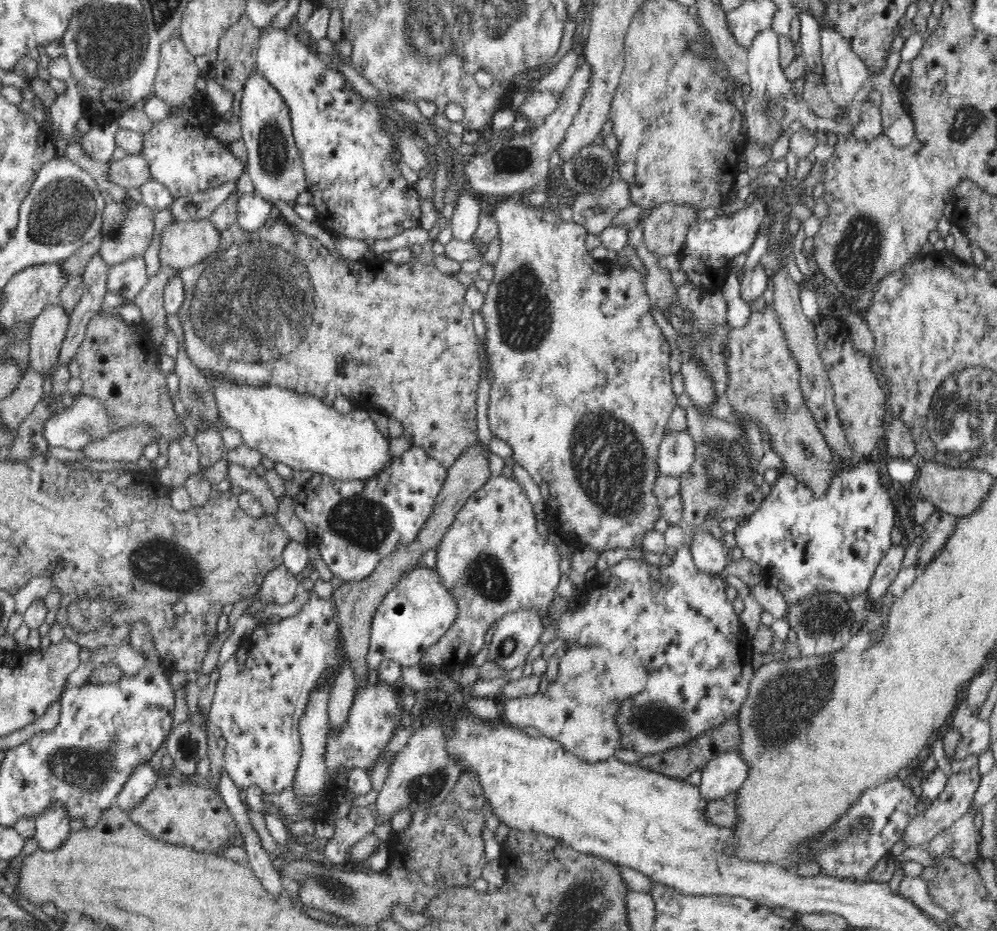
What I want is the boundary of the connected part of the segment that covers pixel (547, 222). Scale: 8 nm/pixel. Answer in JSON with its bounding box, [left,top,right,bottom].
[481,196,677,551]

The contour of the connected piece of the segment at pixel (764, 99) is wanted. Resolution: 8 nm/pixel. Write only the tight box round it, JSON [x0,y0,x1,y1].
[744,28,824,148]

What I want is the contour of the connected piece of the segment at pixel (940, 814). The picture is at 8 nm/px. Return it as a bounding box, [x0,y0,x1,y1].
[903,765,981,848]

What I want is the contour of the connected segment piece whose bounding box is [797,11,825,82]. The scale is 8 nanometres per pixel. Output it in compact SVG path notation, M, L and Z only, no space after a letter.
M802 11L797 14L801 22L801 39L799 40L802 47L802 58L806 61L807 70L820 73L820 79L825 82L823 74L823 62L821 61L821 34L820 24L816 22L816 17L808 11Z

